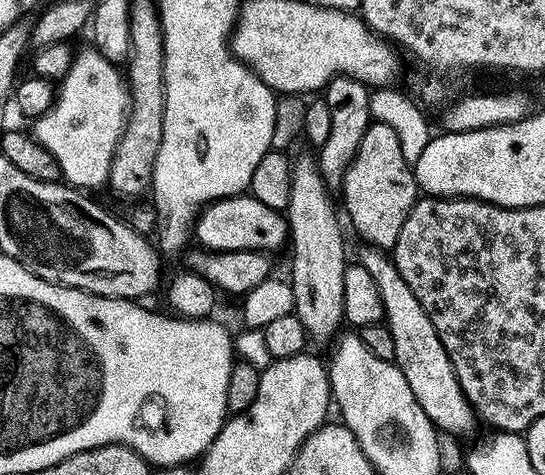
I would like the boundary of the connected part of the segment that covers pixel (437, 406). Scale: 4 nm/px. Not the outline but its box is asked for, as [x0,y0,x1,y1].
[358,246,478,438]

